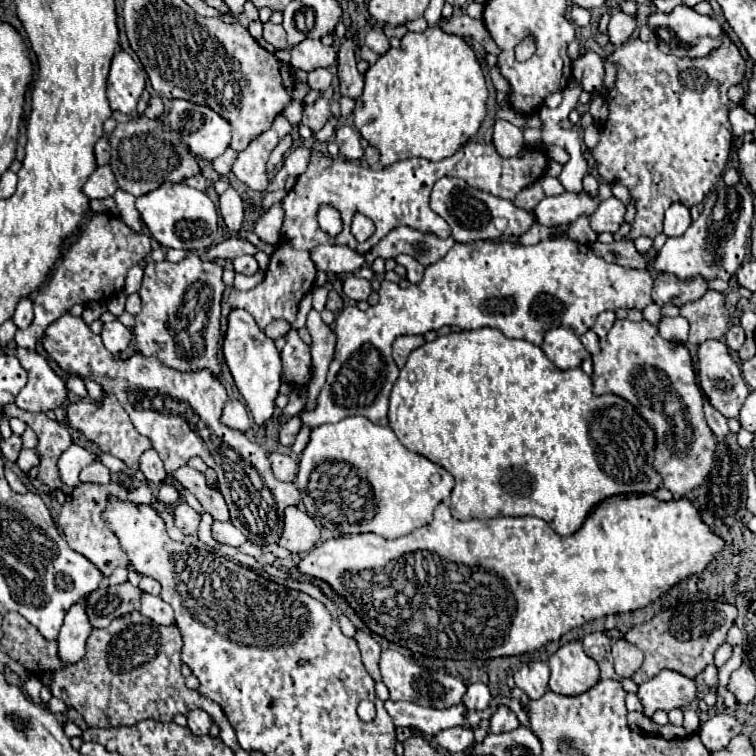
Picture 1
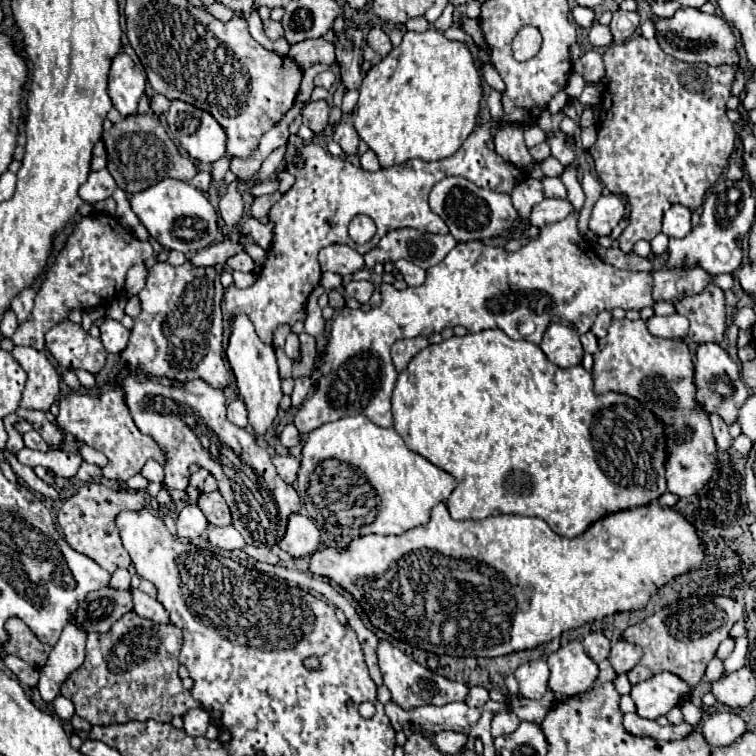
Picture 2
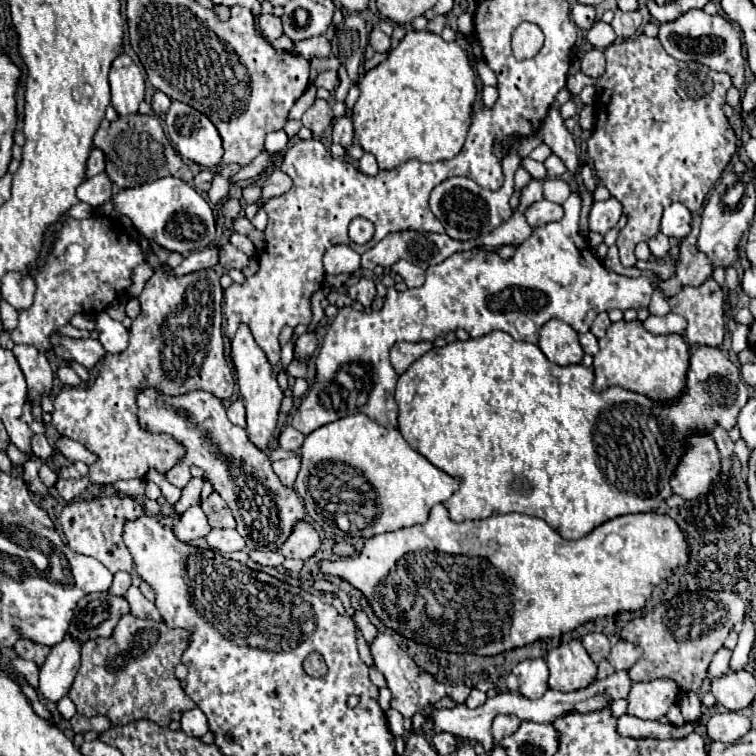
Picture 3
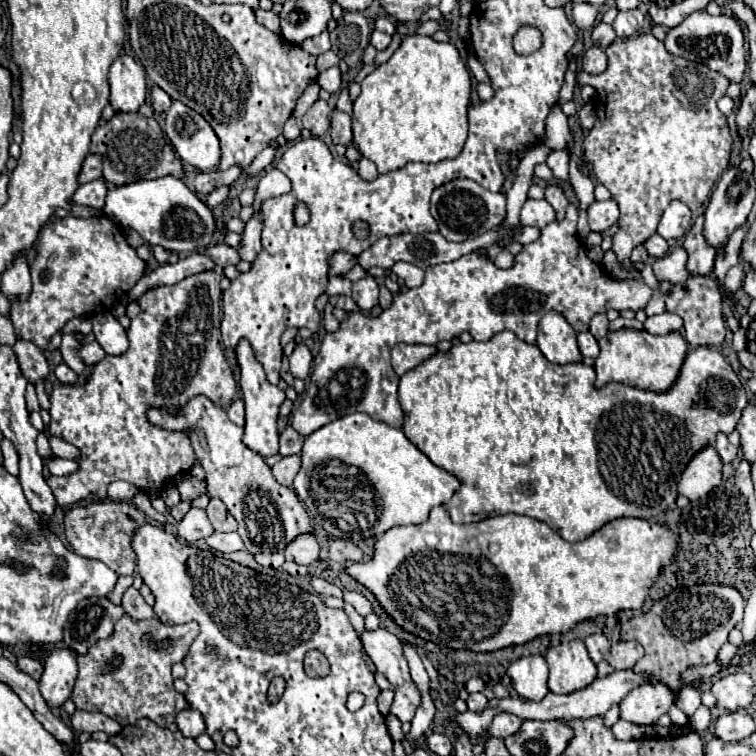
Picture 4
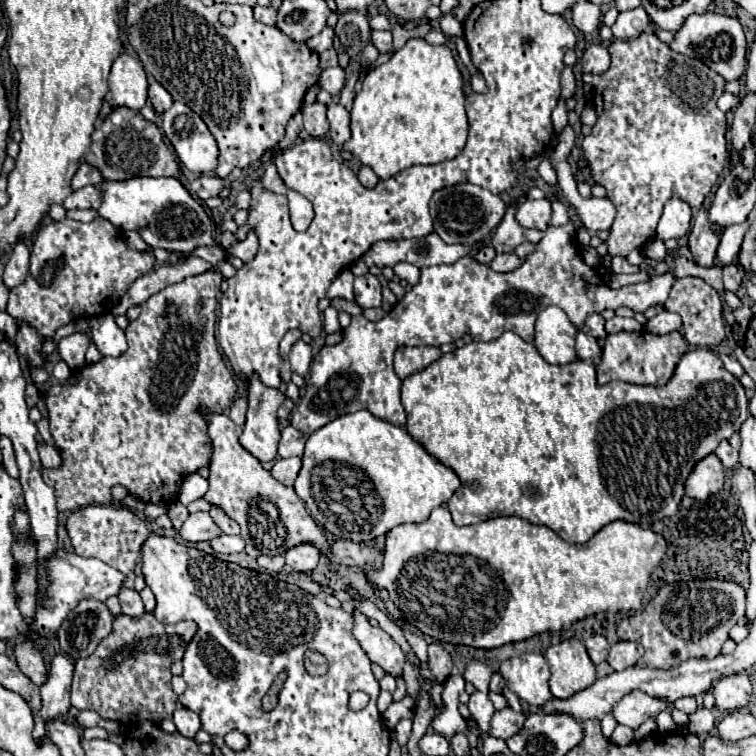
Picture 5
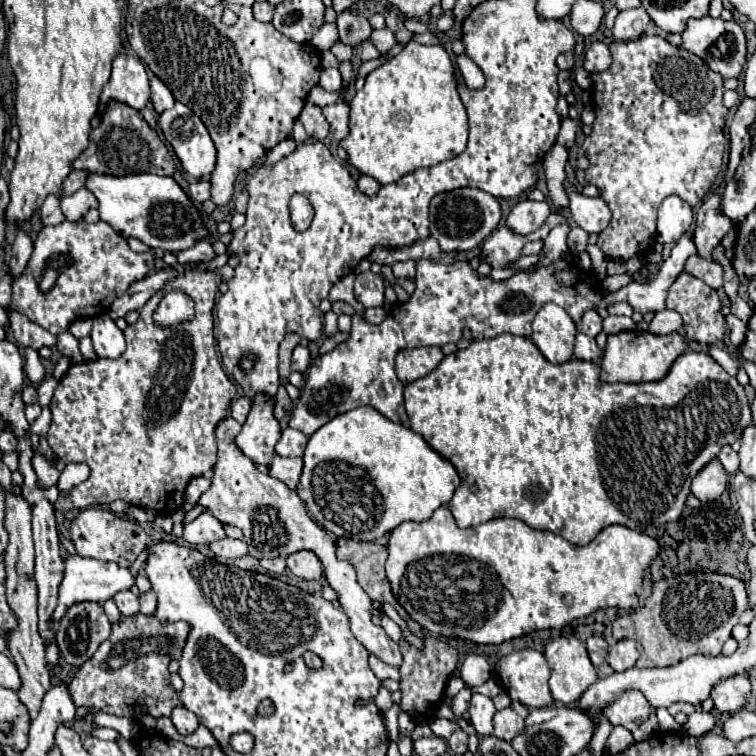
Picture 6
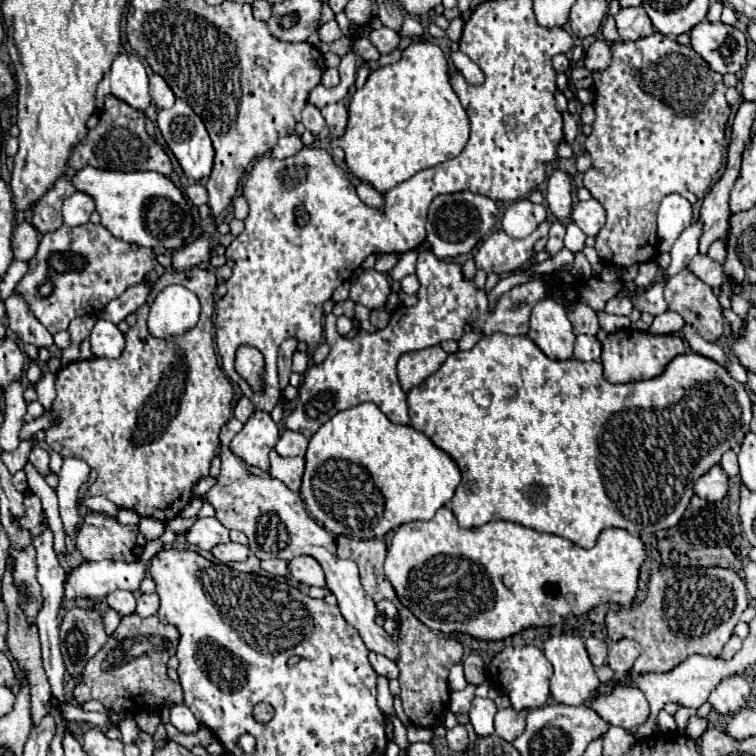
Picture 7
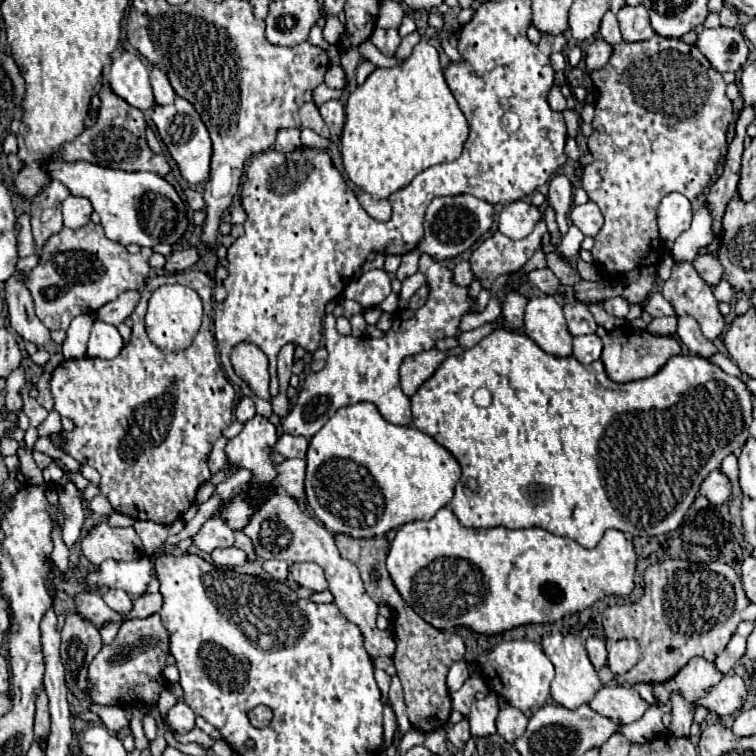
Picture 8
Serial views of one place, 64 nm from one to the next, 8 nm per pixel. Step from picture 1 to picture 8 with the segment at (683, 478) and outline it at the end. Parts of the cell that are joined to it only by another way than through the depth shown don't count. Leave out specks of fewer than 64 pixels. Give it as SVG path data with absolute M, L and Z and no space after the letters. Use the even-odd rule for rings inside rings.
M620 326L608 332L604 338L604 350L602 350L602 362L606 368L606 374L614 382L632 382L642 380L648 376L654 376L672 356L682 352L682 344L674 336L652 336L646 330L636 330L632 326ZM710 472L700 484L700 494L706 496L712 504L724 504L730 496L730 480L720 472Z

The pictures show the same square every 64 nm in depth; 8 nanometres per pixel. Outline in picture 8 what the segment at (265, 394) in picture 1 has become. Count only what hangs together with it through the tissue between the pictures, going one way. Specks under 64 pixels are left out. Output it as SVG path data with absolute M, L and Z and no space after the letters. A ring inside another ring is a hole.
M254 416L244 424L244 430L236 438L228 440L226 458L238 468L254 472L252 484L270 484L276 478L276 470L270 460L276 440L276 426L264 416Z

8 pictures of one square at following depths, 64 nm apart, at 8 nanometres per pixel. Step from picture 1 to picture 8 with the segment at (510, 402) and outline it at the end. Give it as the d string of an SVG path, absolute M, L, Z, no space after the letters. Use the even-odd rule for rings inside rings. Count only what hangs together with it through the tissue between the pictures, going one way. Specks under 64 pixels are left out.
M494 330L484 340L480 340L474 348L462 352L460 356L450 356L444 364L428 378L410 398L412 402L412 424L432 436L440 446L444 446L462 466L462 478L454 490L454 498L450 502L452 512L466 528L490 528L490 526L506 526L506 528L542 528L556 536L566 536L576 540L584 548L594 548L602 534L608 528L622 530L632 536L658 536L672 532L680 526L686 510L692 506L694 498L698 496L698 488L702 480L716 468L724 456L736 452L748 440L748 424L752 422L752 394L746 388L744 380L728 376L720 366L712 364L710 360L696 356L696 354L678 354L666 362L666 366L642 380L618 384L612 382L600 360L584 366L574 356L556 358L546 354L532 338L508 330ZM478 388L488 388L492 392L492 404L488 408L480 408L474 404L472 394Z

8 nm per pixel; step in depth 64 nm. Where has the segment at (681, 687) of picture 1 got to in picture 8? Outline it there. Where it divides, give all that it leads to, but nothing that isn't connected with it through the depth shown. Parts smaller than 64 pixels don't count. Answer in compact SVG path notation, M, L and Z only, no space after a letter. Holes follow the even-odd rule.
M604 686L598 690L594 700L590 702L590 708L596 710L602 716L608 716L610 720L616 720L616 724L632 724L644 716L648 710L648 702L640 698L640 694L632 688L624 686Z

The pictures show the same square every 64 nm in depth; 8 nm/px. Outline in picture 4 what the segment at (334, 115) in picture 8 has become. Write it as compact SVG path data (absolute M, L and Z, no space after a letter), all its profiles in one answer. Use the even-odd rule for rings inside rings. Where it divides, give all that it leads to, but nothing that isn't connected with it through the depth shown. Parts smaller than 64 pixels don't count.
M334 108L330 134L332 134L332 142L334 144L348 146L352 142L352 118L348 114L344 114L344 112L340 112L340 110Z

